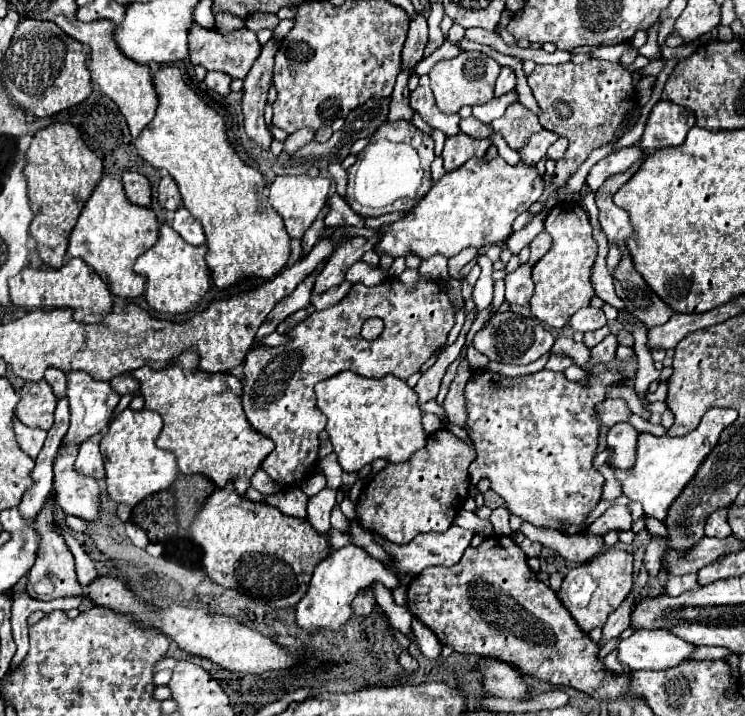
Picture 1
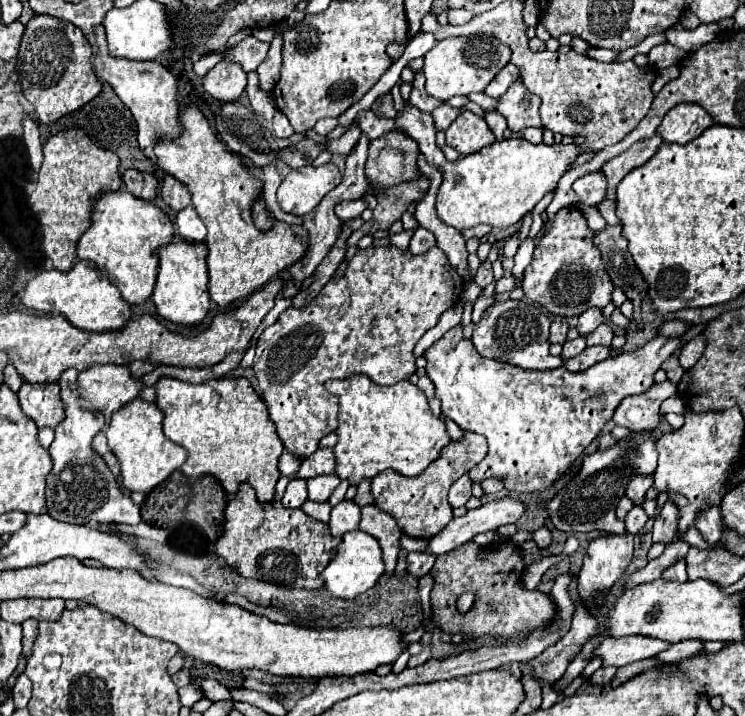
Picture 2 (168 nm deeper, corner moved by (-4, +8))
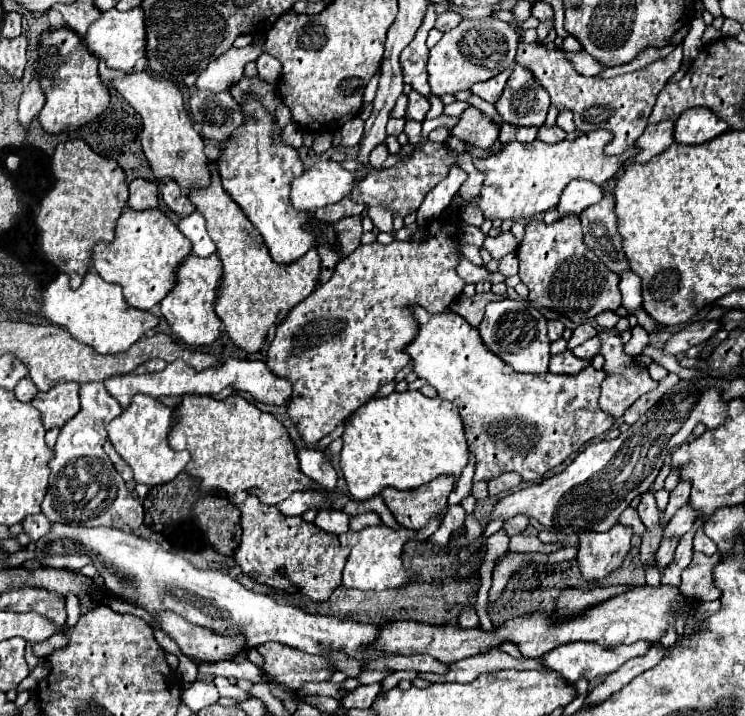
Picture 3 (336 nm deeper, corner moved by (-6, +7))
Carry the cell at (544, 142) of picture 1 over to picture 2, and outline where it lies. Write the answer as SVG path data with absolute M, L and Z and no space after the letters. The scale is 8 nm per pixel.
M525 128L523 132L514 133L510 130L504 132L504 138L523 138L531 144L541 144L541 136L543 136L543 128Z

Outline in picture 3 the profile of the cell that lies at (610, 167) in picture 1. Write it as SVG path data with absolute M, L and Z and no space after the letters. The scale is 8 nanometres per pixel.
M571 181L567 189L563 191L557 211L561 217L565 215L579 215L583 209L595 205L599 199L603 199L603 189L599 185L591 185L587 181Z

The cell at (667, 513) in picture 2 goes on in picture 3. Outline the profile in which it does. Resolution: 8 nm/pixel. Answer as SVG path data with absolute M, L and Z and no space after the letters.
M679 481L677 487L671 491L669 505L667 505L667 509L663 511L665 521L671 521L671 517L677 513L677 509L681 509L683 505L689 503L689 489L691 489L691 485L689 485L687 481Z

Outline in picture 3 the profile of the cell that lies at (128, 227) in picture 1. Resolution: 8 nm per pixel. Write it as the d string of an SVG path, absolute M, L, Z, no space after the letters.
M125 207L115 225L113 241L93 245L91 265L109 283L123 287L125 301L135 309L153 309L173 289L177 265L191 253L191 241L161 209L133 211Z

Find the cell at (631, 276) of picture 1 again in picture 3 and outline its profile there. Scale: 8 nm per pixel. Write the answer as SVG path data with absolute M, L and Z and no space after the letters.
M603 197L597 205L587 207L581 215L585 245L617 275L631 271L623 253L623 239L617 233L613 197Z

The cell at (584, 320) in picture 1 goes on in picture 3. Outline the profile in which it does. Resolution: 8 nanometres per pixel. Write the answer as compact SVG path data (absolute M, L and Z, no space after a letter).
M581 323L581 325L573 331L573 337L569 339L569 349L585 343L587 339L591 339L591 337L595 337L595 335L597 335L597 329L595 329L591 323Z

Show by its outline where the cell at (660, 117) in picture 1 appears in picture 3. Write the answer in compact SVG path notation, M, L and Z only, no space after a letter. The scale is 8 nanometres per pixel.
M691 107L683 111L675 121L675 141L687 145L699 145L729 131L729 125L705 107Z

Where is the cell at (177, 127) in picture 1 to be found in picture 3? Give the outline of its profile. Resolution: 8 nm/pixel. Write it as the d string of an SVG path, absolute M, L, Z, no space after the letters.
M209 161L209 167L209 187L191 187L189 199L205 217L209 237L217 245L217 255L223 263L223 277L217 289L215 313L223 321L223 327L235 345L239 345L247 353L257 353L263 347L269 327L277 325L291 307L313 293L313 289L317 287L321 259L317 255L317 249L311 247L301 259L293 261L293 265L275 263L263 243L263 237L255 231L241 207L231 199L231 195L221 187L217 163Z

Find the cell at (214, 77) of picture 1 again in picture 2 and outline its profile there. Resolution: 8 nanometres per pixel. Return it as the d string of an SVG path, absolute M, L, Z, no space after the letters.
M223 60L215 64L203 78L203 90L221 102L237 100L247 86L247 74L243 72L241 64Z

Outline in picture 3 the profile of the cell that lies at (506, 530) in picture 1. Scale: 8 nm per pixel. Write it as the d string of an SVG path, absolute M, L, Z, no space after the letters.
M517 515L504 522L503 528L505 528L507 535L512 537L519 533L522 533L529 525L529 518L524 515Z

